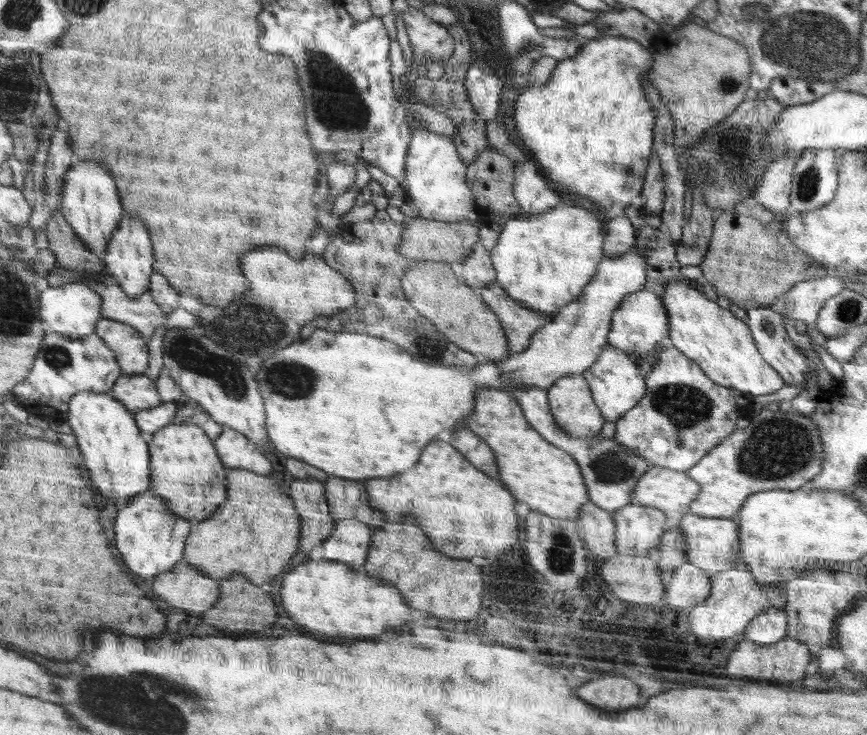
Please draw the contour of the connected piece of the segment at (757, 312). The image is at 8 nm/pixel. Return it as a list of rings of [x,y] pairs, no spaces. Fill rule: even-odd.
[[[731,303],[729,310],[732,314],[737,315],[738,318],[742,319],[742,322],[749,323],[750,330],[753,333],[753,337],[756,339],[757,349],[770,366],[773,366],[778,373],[785,379],[786,384],[790,384],[792,387],[798,386],[798,384],[806,384],[811,387],[813,384],[806,380],[805,374],[813,370],[813,365],[810,363],[808,357],[800,351],[797,351],[792,339],[786,333],[784,329],[783,315],[776,313],[774,310],[768,307],[762,308],[742,308],[738,305]],[[764,322],[769,322],[771,326],[770,332],[766,331]]]

